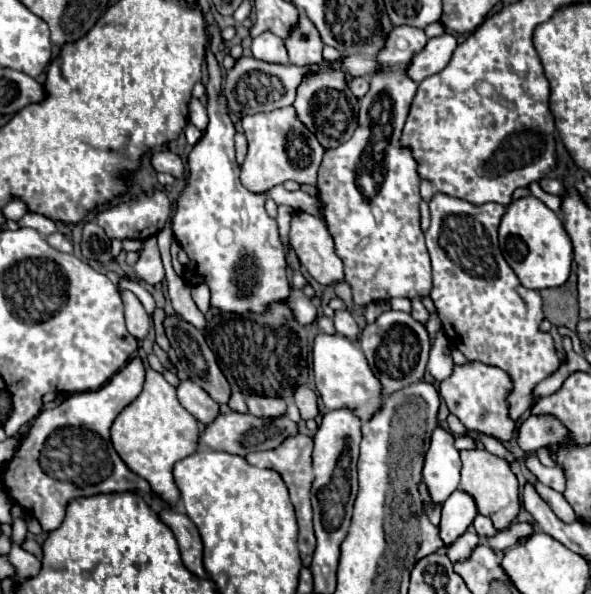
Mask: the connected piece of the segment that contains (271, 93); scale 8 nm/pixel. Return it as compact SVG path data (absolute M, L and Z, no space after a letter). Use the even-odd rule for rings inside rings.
M239 58L231 70L227 70L223 78L223 96L231 112L247 116L259 112L271 112L283 106L291 106L297 96L297 88L301 86L303 78L321 70L321 64L311 66L295 66L295 64L269 64L257 58Z

